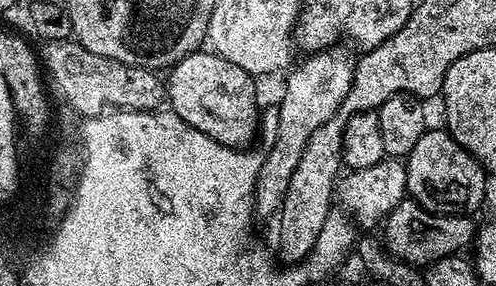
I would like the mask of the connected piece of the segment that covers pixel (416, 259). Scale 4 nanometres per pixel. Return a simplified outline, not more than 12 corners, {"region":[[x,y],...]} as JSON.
{"region":[[410,197],[385,220],[390,255],[420,269],[476,238],[471,215]]}

